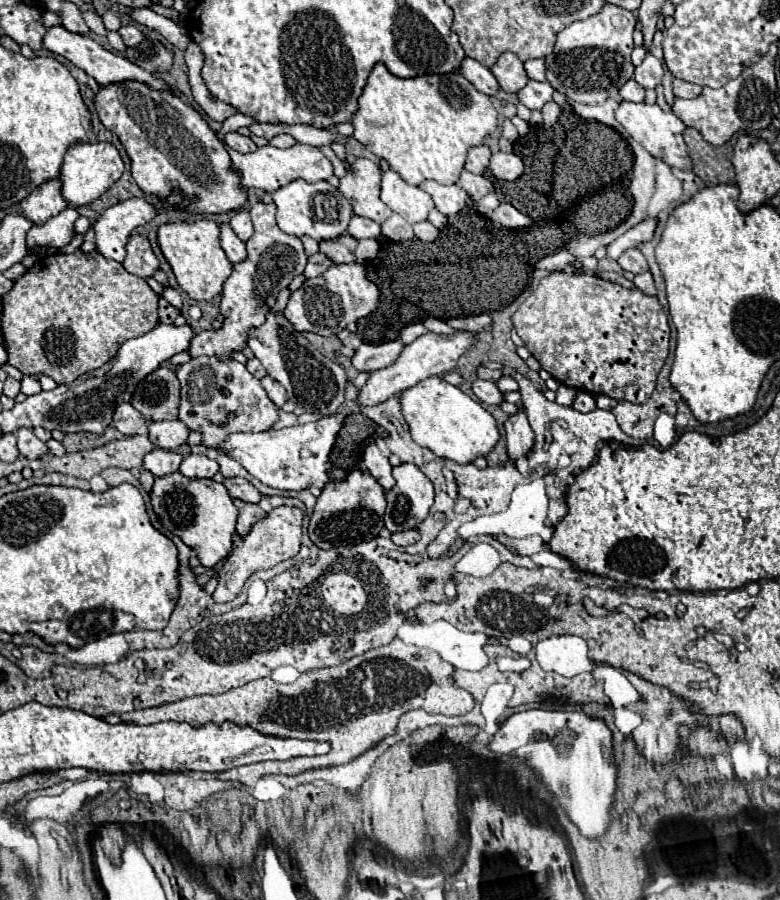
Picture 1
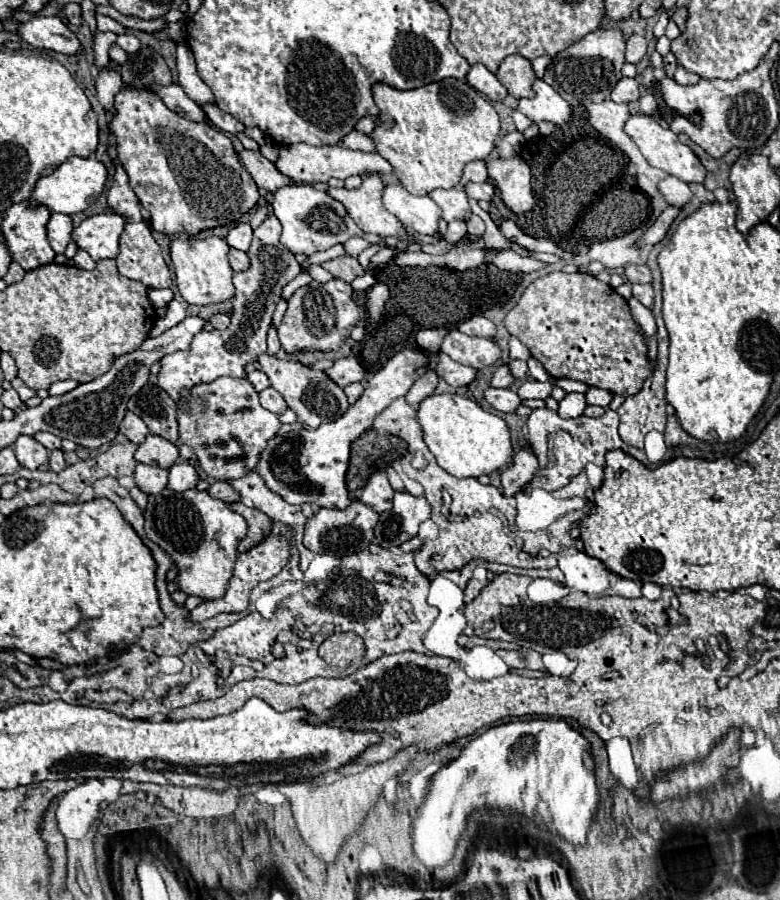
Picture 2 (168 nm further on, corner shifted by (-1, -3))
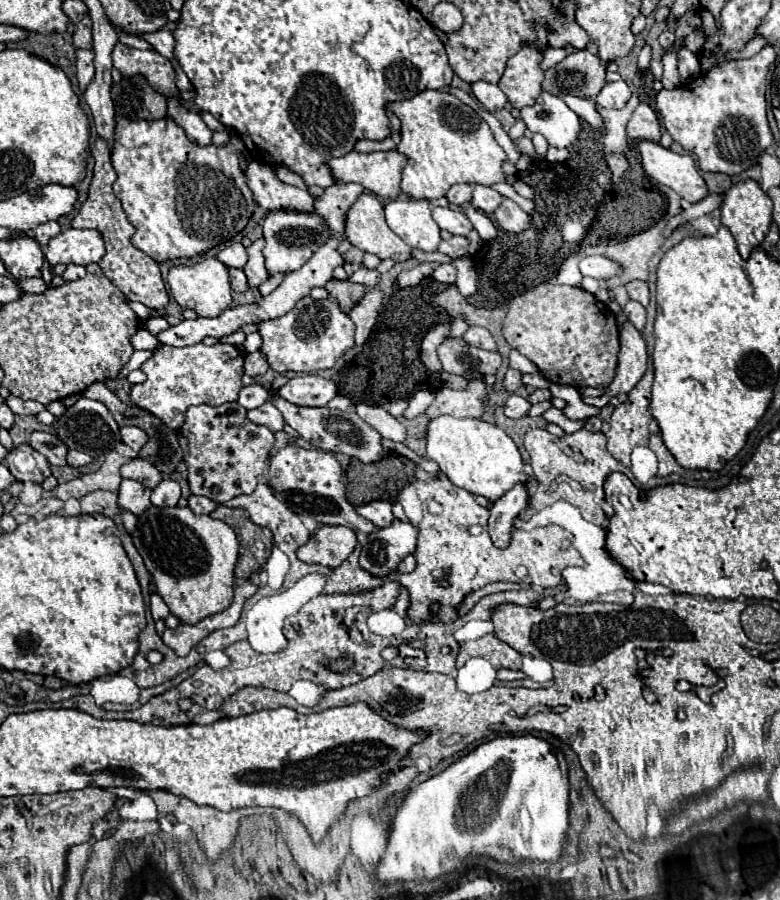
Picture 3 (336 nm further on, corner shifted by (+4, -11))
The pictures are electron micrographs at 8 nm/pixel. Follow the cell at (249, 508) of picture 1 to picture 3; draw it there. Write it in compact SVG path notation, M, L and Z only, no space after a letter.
M218 505L216 511L210 513L214 519L220 519L228 523L240 543L238 549L238 567L236 567L236 577L238 579L248 579L254 573L262 569L266 559L272 553L272 533L266 527L260 527L250 521L244 509L230 509L226 505Z

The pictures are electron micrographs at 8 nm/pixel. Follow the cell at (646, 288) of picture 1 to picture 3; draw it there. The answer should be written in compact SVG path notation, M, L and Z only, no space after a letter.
M628 301L628 305L624 307L624 313L628 315L628 321L642 333L644 323L646 323L646 309L636 301Z

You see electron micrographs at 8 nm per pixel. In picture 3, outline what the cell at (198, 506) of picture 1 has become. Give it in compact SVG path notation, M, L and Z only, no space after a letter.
M150 507L138 517L138 529L132 533L132 541L152 575L156 593L180 623L194 625L230 607L238 539L224 521L210 515L196 515L188 507Z

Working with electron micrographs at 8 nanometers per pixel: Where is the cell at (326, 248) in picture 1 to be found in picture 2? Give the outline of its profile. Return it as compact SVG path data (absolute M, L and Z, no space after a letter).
M341 255L341 257L333 259L333 261L325 261L323 269L327 269L333 277L339 277L339 279L343 279L347 283L351 283L355 277L365 273L361 269L359 261L355 257L351 257L351 255Z

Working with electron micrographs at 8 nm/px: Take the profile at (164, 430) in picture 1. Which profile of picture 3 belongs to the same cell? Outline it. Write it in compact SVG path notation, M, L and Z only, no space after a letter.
M140 457L132 459L130 463L126 463L120 469L120 475L122 475L122 479L134 479L134 481L142 483L148 489L154 489L162 481L162 475L158 473L158 469L152 463L140 459Z

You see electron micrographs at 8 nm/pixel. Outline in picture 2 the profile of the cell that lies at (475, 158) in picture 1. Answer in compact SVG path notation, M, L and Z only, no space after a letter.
M471 161L465 165L463 169L463 177L461 177L461 185L469 183L469 181L475 181L475 183L483 183L487 181L487 167L485 167L485 161Z

